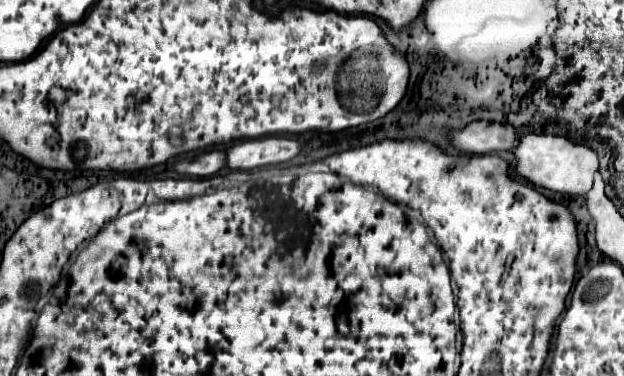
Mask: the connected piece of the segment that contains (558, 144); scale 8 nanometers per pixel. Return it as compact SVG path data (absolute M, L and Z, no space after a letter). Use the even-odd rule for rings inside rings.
M521 134L517 146L513 148L513 156L517 158L515 172L521 178L555 192L577 196L583 196L593 186L593 174L599 168L597 154L591 148L571 144L569 140L559 136L545 136L545 134Z

